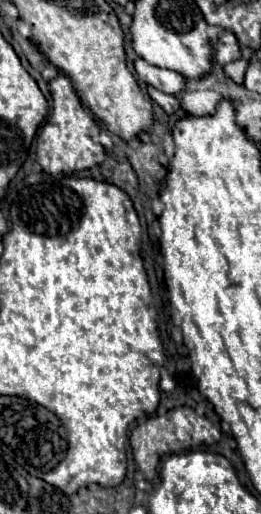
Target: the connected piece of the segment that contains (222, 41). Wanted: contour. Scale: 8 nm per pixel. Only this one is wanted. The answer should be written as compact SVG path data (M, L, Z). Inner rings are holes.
M222 33L218 37L218 45L216 45L216 61L218 61L218 65L226 65L226 63L236 61L236 59L242 59L238 39L232 33Z

